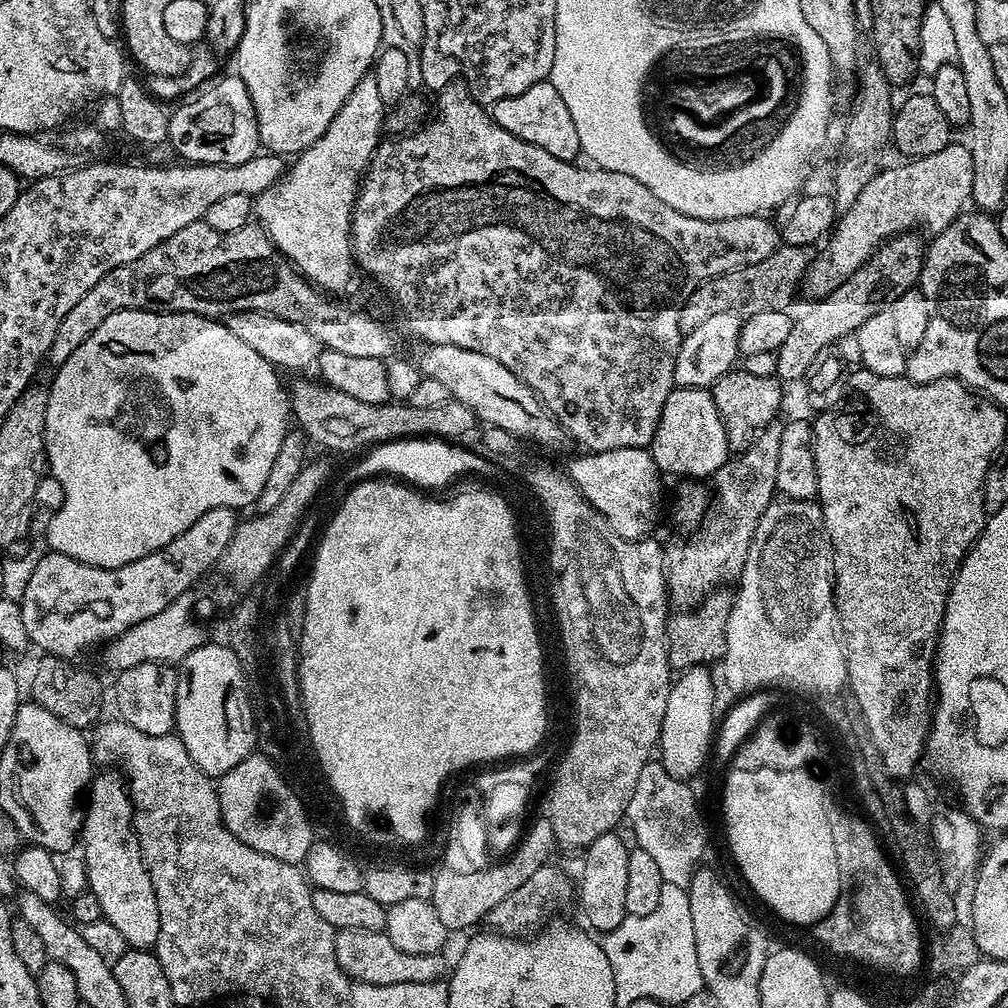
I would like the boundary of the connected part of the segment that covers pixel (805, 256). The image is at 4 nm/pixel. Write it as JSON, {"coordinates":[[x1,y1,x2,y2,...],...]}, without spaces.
{"coordinates":[[781,243,780,247,774,250,774,254,770,254,770,258,762,258,762,262,744,264,741,268,735,268,721,276,703,280,682,306,681,333,695,330,697,326,702,326,702,322,718,314,734,314,747,318,754,314,762,314,766,310,783,312,791,309,792,299,795,298,796,292,798,296,801,291,804,275,812,265,813,259,812,248]]}

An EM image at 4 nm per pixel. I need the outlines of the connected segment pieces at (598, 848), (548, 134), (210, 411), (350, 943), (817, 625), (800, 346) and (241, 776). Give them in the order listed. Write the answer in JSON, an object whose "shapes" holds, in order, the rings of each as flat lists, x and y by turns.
{"shapes":[[[615,831,602,834,582,852,584,865,580,868,578,900,580,896,580,908,584,911,583,923,596,934,614,930,614,926,618,926,629,916,626,910,626,865,630,848,629,845,624,845,622,837,616,835]],[[548,80,530,86,530,90,522,90,522,94,514,94,514,98,502,98,497,104,491,105,490,115,492,121,502,126,502,130,514,134,522,142,530,142,546,150,546,154,554,154,554,158,575,161,581,155,574,118,570,118,570,109,566,106,566,102,562,102,562,94,558,94,558,90,554,90,554,86]],[[122,310,118,314,110,314,110,318,106,318,106,322,102,322,102,326,98,326,98,330,94,330,94,334,90,334,90,338,86,338,86,342,82,342,82,346,78,346,78,350,74,350,74,354,70,354,70,358,66,358,66,362,62,362,55,369,56,377,53,378,52,384,50,383,48,388,48,401,46,402,44,455,47,471,60,483,60,488,64,491,64,501,61,502,60,509,48,520,47,547,51,551,61,552,78,562,86,562,90,566,99,568,126,566,126,562,138,562,138,558,146,558,146,554,154,554,154,550,162,550,162,546,166,546,166,542,174,542,174,538,178,538,178,534,183,534,185,530,190,530,190,526,194,526,194,522,198,522,198,518,202,518,202,514,206,514,206,510,214,510,218,506,243,510,243,508,251,509,255,505,258,494,262,494,262,485,266,483,266,477,270,475,270,466,274,466,274,458,278,454,278,449,282,447,282,438,290,431,290,396,287,391,280,392,281,373,274,370,272,364,262,358,262,354,254,354,254,349,240,344,238,338,234,338,230,334,228,327,216,328,216,324,217,321,212,318,194,318,191,312]],[[339,930,334,938,334,954,338,958,338,966,342,966,349,981,374,986,394,986,406,982,435,984,445,979,450,968,450,964,443,960,445,957,439,952,406,954,406,950,398,950,398,946,390,942,388,933,385,931]],[[774,498,770,506,766,506,766,514,758,522,754,530,754,538,750,542,750,550,746,554,744,569,740,572,738,587,735,589,730,618,726,622,726,650,722,667,724,667,724,684,736,694,759,692,761,689,773,689,780,684,813,686,820,689,841,691,848,682,848,657,840,652,838,637,834,629,834,619,838,617,836,609,836,593,832,575,832,543,828,540,828,532,824,528,824,515,819,503,812,500,790,500]],[[901,234,884,241,865,264,858,266,858,270,846,278,846,282,836,285,836,289,823,300,815,301,809,312,802,313,800,317,797,315,786,342,782,342,775,352,776,376,784,382,803,381,810,370,810,362,814,362,818,354,831,349,842,338,855,334,866,318,881,311,906,290,917,287,926,251,925,245,920,245,919,238,916,234]],[[253,754,238,762,234,770,219,777,218,791,224,824,230,834,238,838,238,842,246,842,246,846,258,850,258,854,270,854,270,858,278,858,297,866,303,865,314,841,309,837,300,806,277,779,273,764,267,757]]]}

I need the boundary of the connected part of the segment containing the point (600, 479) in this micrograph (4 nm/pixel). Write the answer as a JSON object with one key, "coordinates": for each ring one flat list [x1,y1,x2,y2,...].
{"coordinates":[[622,447,600,453,580,454,570,464,568,475,576,488,600,512,620,537,647,537,656,518,662,473,649,449]]}

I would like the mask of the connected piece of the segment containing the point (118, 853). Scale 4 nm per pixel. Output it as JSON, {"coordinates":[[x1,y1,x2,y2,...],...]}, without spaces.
{"coordinates":[[100,770,93,775,90,781,90,787,86,792,86,807,82,812,82,847,84,857,86,858,86,874,88,875,88,891,94,894,94,898,98,898,98,903,102,905,102,917,110,922,110,926,114,926,122,934,122,938,126,938,129,948,142,948,145,950,155,949,158,942,158,926,160,919,158,918,158,898,154,898,154,886,150,882,150,874,144,865,142,858,142,846,138,842,138,834,136,827,132,824,132,797,128,795,128,785,121,773,116,770]]}

